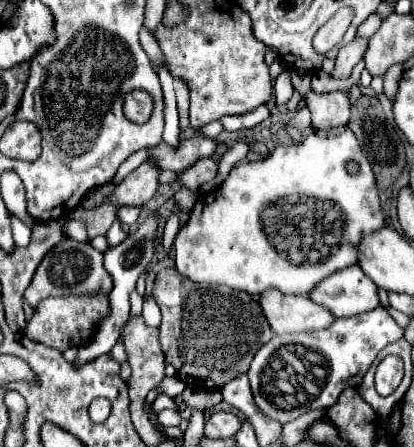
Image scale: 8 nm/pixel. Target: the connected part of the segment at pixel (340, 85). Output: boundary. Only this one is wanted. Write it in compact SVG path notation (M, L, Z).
M364 59L353 68L351 76L346 79L333 79L323 71L312 75L311 87L317 94L329 93L338 90L349 90L353 85L359 84L362 70L365 68Z

